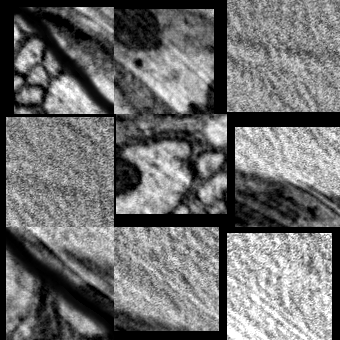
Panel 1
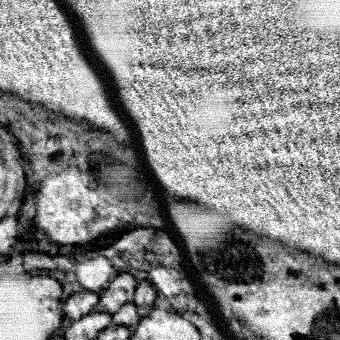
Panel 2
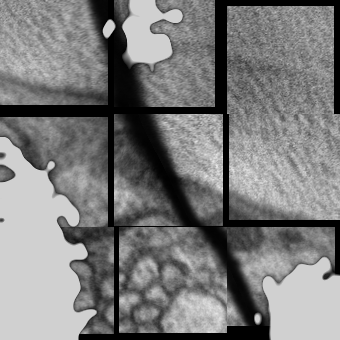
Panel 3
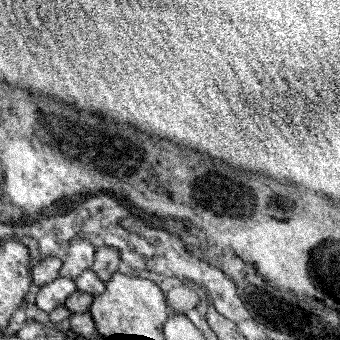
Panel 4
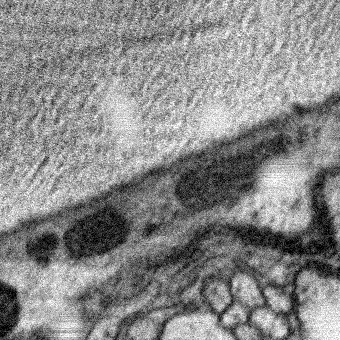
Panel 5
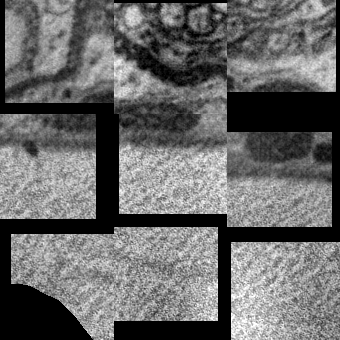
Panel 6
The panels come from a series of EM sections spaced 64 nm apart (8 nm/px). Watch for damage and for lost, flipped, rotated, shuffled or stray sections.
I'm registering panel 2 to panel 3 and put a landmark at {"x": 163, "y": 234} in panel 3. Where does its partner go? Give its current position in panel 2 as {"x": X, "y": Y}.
{"x": 143, "y": 258}

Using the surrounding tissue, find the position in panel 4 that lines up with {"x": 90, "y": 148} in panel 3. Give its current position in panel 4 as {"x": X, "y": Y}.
{"x": 26, "y": 124}

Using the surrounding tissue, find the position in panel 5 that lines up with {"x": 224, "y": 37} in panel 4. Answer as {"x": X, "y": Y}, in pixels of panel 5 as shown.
{"x": 88, "y": 73}

